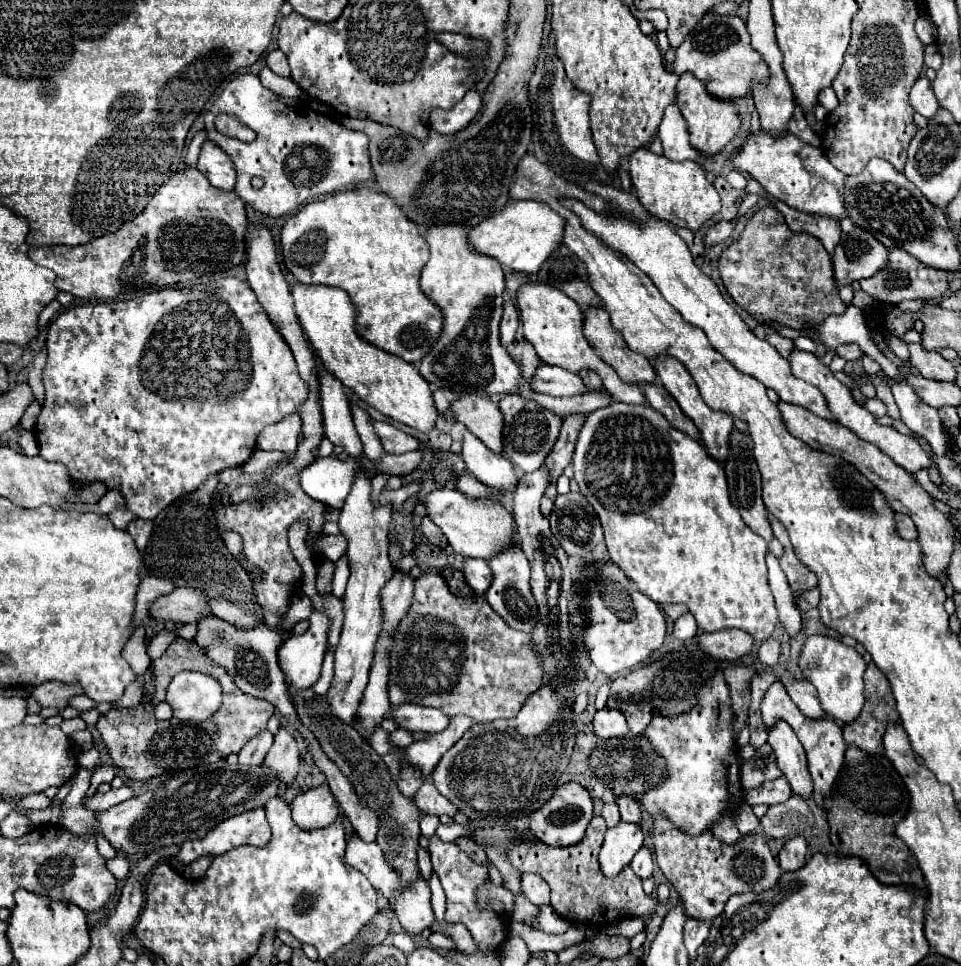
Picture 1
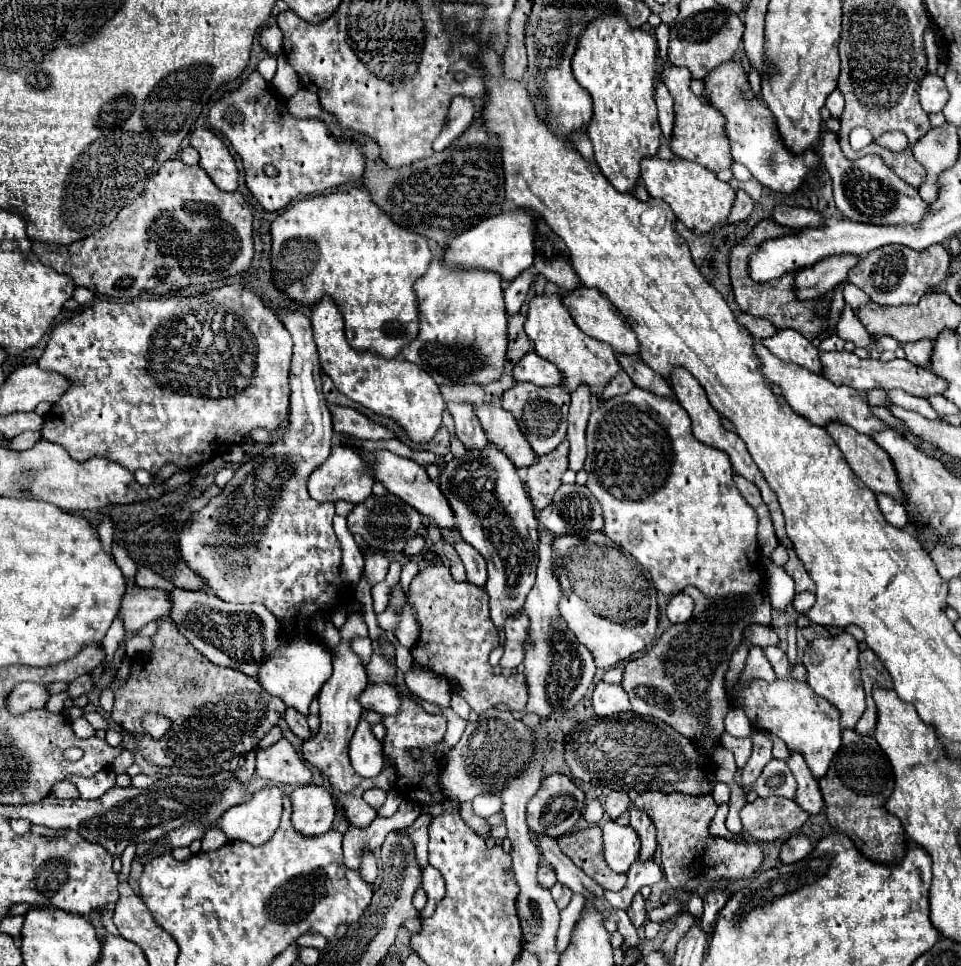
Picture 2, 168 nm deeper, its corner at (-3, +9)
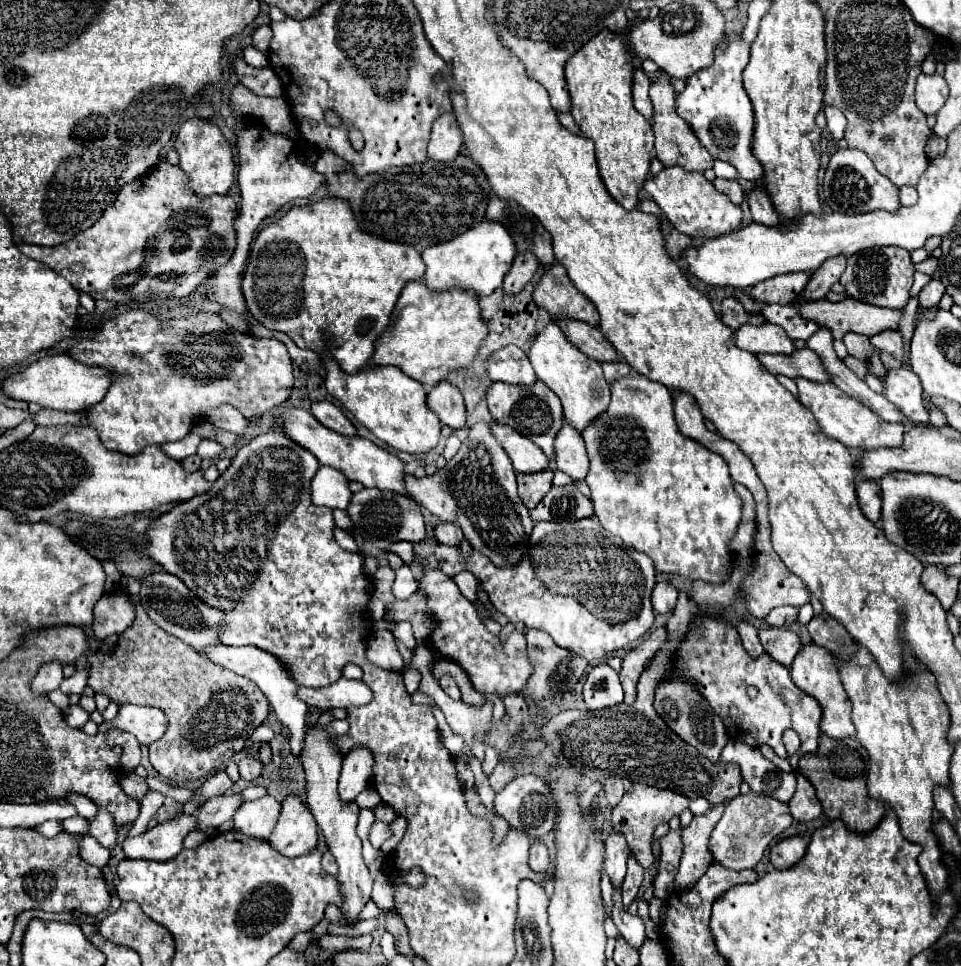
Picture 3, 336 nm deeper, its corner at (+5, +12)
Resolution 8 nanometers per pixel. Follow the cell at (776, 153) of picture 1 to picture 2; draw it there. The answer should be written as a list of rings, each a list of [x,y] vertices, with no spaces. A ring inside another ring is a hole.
[[[728,61],[708,73],[706,81],[706,101],[710,101],[726,117],[726,135],[730,139],[732,159],[750,169],[752,177],[758,179],[772,191],[794,193],[806,183],[810,175],[820,175],[824,171],[822,159],[816,151],[806,149],[804,153],[792,153],[780,139],[776,117],[772,111],[750,91],[748,79],[742,67],[734,61]]]

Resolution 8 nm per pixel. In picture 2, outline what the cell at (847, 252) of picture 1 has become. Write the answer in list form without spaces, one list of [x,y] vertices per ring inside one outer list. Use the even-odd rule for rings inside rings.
[[[824,257],[816,265],[802,269],[796,275],[796,293],[800,299],[816,299],[830,293],[838,283],[848,279],[848,273],[862,257]]]

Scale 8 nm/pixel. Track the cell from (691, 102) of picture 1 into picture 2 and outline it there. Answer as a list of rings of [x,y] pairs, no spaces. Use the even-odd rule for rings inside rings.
[[[666,67],[660,73],[660,81],[670,89],[674,97],[674,113],[676,113],[676,123],[674,123],[674,135],[670,141],[670,149],[676,153],[676,157],[700,163],[702,167],[718,173],[722,169],[728,169],[732,159],[730,159],[730,143],[724,133],[724,115],[716,111],[708,101],[696,97],[690,89],[692,75],[684,67]]]

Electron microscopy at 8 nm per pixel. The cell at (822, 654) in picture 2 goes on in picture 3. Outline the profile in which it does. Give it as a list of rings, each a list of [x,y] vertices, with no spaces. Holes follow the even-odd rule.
[[[806,644],[798,656],[794,658],[792,666],[790,666],[790,678],[792,682],[802,690],[806,692],[808,696],[816,698],[820,708],[822,708],[822,718],[820,718],[820,730],[824,734],[828,734],[830,738],[850,738],[856,734],[854,730],[854,724],[852,724],[852,702],[840,682],[840,674],[838,674],[838,668],[832,660],[832,654],[826,650],[826,648],[820,648],[816,644]]]

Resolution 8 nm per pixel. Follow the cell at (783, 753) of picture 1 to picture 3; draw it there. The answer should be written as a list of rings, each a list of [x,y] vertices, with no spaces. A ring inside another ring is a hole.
[[[796,774],[796,776],[798,776],[798,788],[794,798],[788,802],[788,808],[796,820],[810,822],[822,814],[822,806],[816,798],[814,786],[802,774]]]

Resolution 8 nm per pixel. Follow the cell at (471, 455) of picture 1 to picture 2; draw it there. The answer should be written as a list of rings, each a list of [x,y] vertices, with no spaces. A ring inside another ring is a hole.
[[[462,403],[462,405],[448,405],[454,423],[456,423],[456,435],[460,437],[460,441],[466,445],[466,449],[486,449],[488,447],[488,439],[480,427],[478,417],[474,415],[474,409],[470,403]]]

